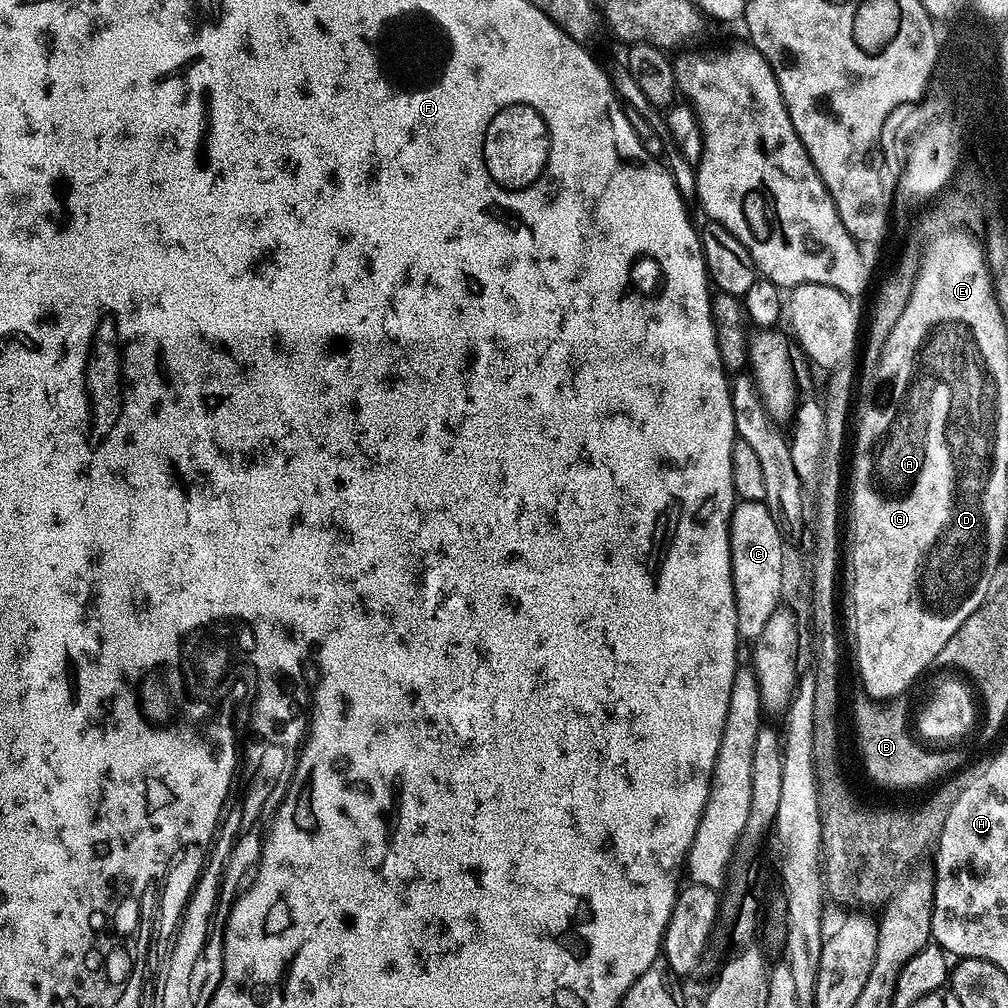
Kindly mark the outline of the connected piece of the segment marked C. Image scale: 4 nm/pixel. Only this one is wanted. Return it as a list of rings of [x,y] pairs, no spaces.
[[[740,500],[732,510],[732,522],[728,526],[728,541],[732,547],[732,585],[737,596],[738,632],[748,642],[756,637],[766,626],[770,614],[781,603],[780,587],[784,584],[784,540],[777,517],[764,500]]]

